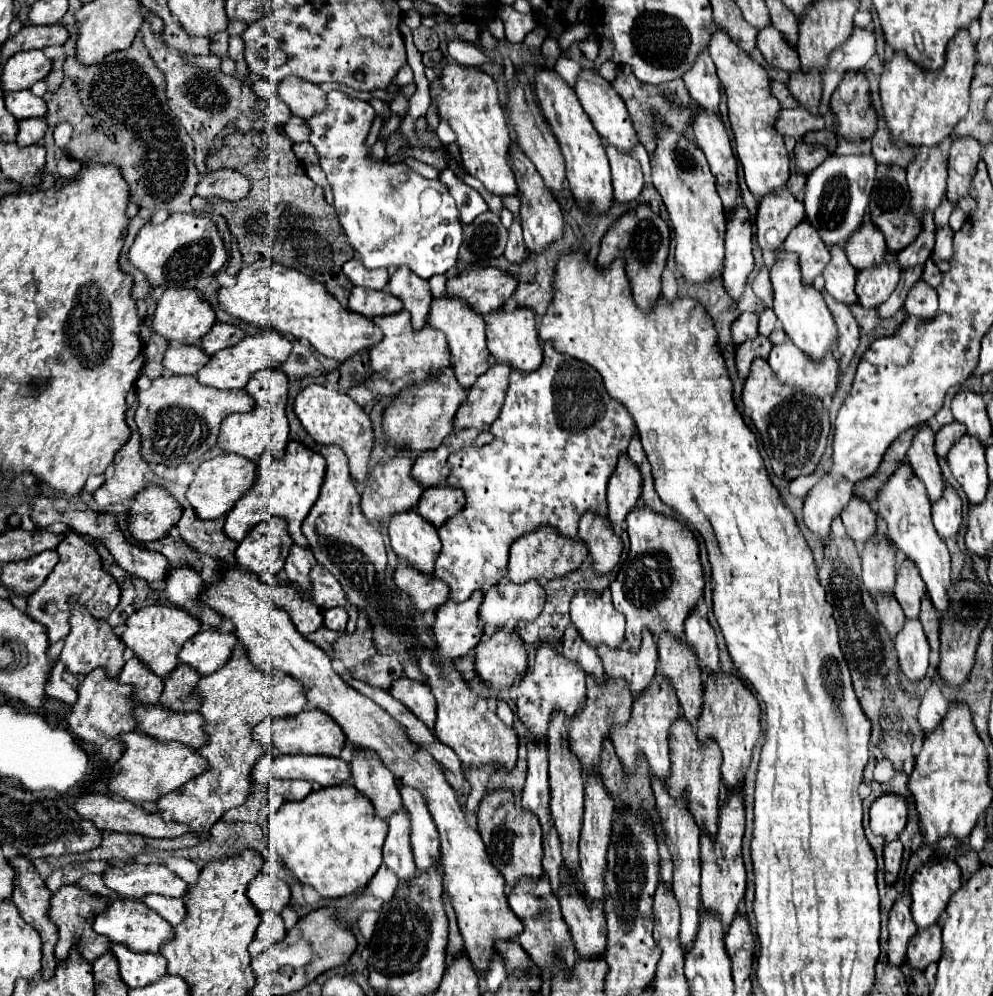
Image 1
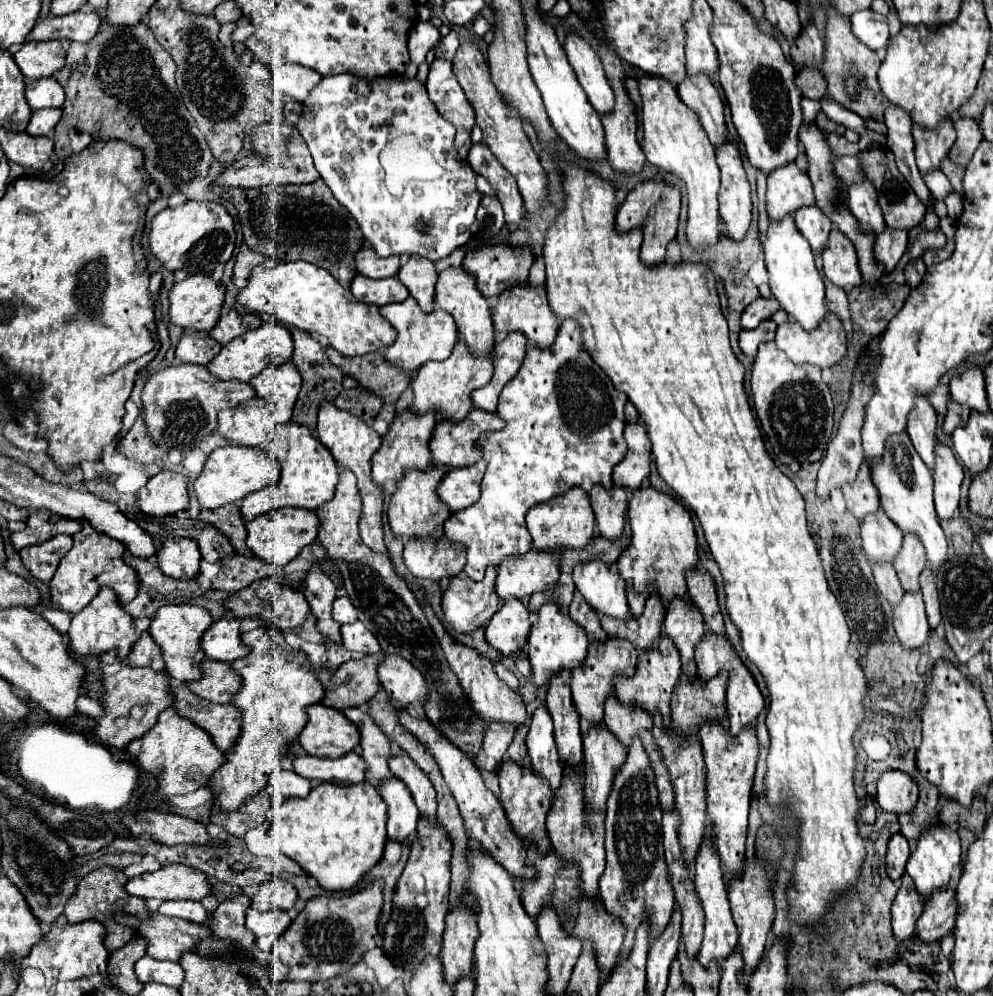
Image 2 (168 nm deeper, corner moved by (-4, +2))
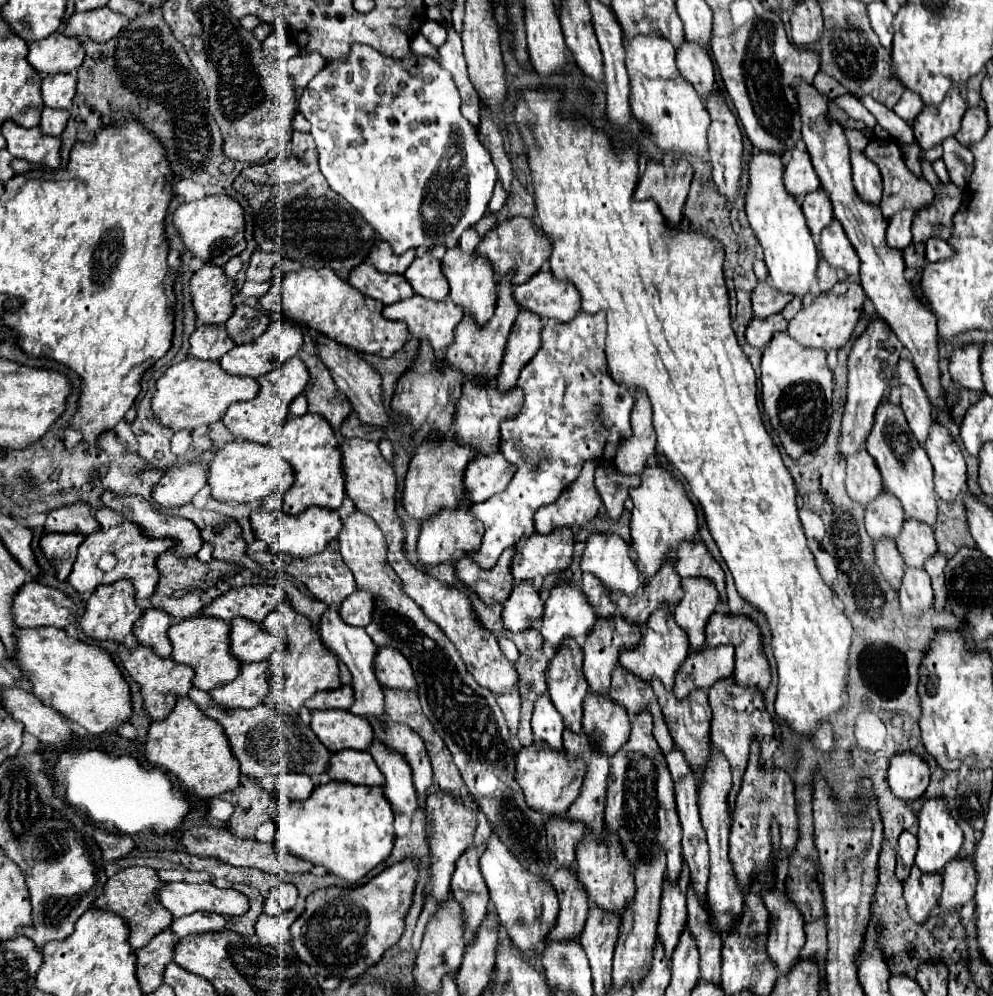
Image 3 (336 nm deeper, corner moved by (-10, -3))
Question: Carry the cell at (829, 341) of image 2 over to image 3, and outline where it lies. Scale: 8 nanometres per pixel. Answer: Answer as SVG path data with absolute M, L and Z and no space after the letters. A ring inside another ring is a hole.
M842 280L830 292L824 292L818 298L814 298L810 304L806 304L790 320L786 332L790 338L794 338L804 348L818 348L824 352L840 350L846 346L846 342L850 340L850 336L856 328L856 322L862 314L862 302L864 302L862 286L856 282L850 282L850 280Z

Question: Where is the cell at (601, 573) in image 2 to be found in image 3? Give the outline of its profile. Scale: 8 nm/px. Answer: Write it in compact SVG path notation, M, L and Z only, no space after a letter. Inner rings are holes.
M590 536L580 568L582 572L598 578L608 592L622 592L626 596L634 596L642 586L638 568L630 558L630 546L620 536Z

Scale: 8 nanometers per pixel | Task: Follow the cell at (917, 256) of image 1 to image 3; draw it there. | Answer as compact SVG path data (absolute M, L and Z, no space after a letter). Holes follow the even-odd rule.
M904 92L900 102L894 106L894 112L910 124L922 112L922 108L924 108L924 104L922 104L922 100L918 100L918 96L914 96L914 92Z

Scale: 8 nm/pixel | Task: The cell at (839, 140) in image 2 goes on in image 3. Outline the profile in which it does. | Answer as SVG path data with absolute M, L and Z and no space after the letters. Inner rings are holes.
M846 130L844 132L846 134L846 138L848 138L848 146L850 146L850 150L864 150L866 148L866 144L868 144L868 138L860 132L860 130Z

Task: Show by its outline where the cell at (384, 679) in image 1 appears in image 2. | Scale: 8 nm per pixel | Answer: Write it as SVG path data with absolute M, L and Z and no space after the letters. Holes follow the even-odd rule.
M376 653L376 655L366 655L358 661L352 659L340 665L334 671L326 687L326 695L320 703L340 709L340 711L344 707L360 707L368 703L380 687L376 667L382 659L384 655Z

